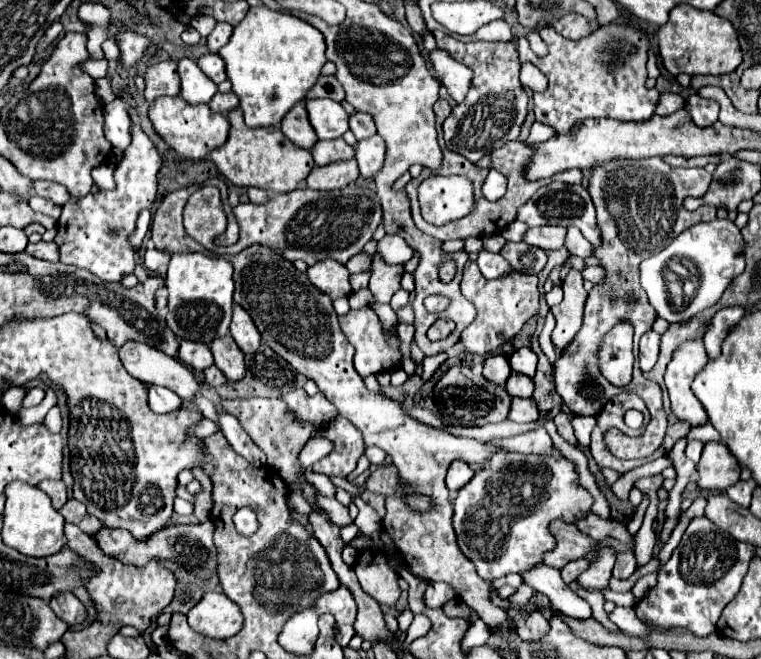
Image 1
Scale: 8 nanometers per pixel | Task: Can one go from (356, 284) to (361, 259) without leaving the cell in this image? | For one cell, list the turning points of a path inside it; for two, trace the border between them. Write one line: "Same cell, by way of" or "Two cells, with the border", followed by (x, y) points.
Two cells, with the border (350, 274), (363, 273), (372, 265)

